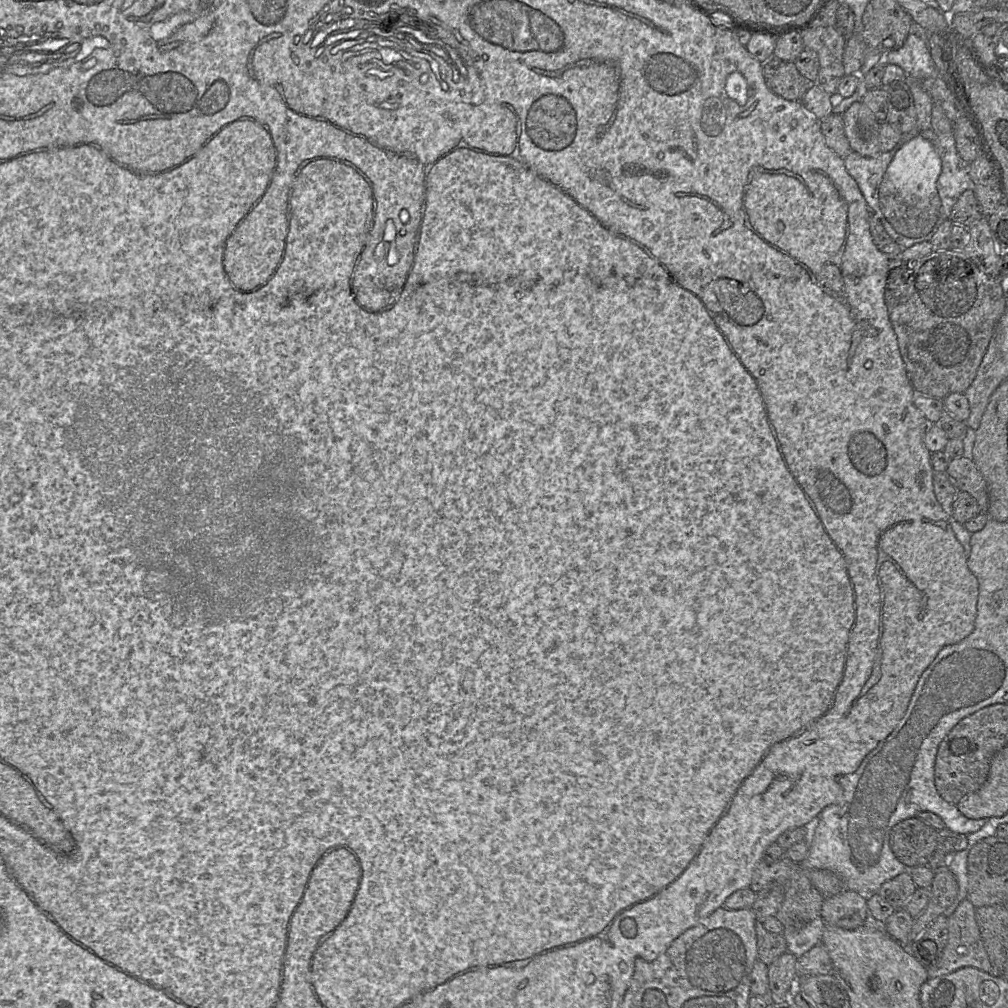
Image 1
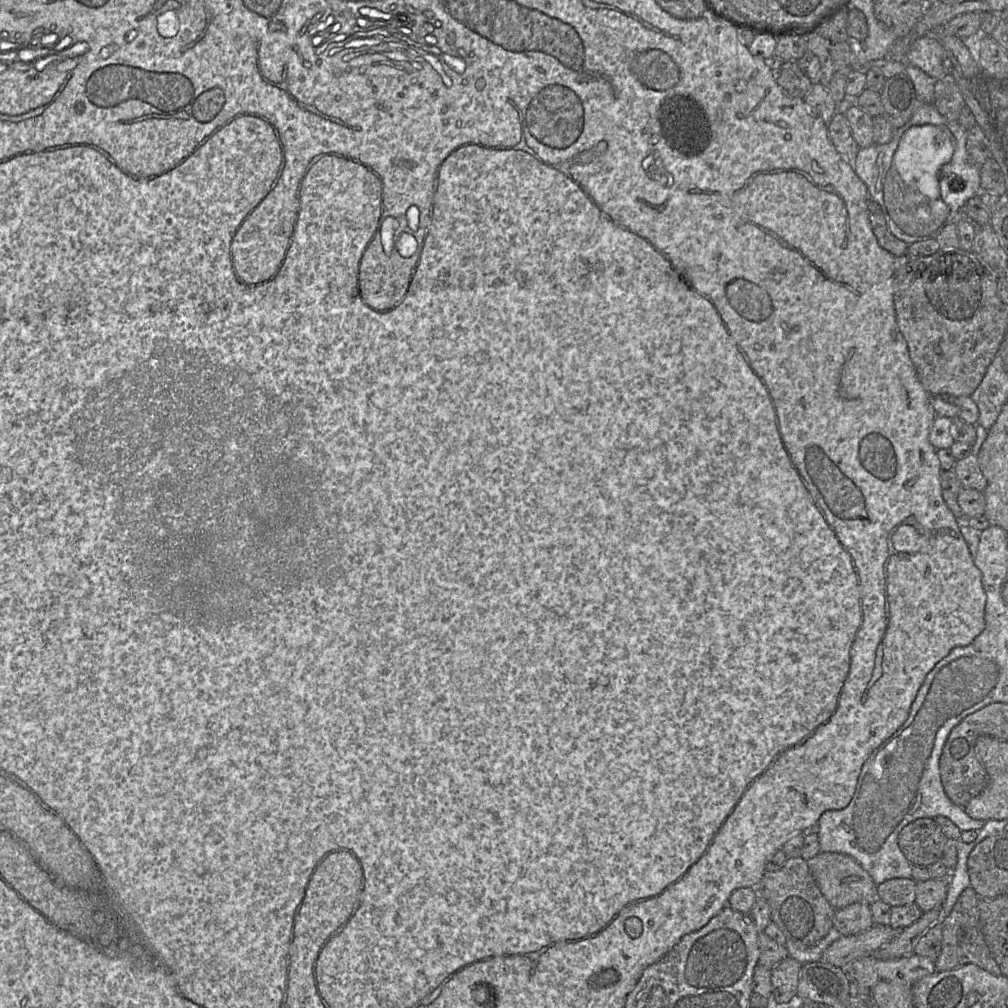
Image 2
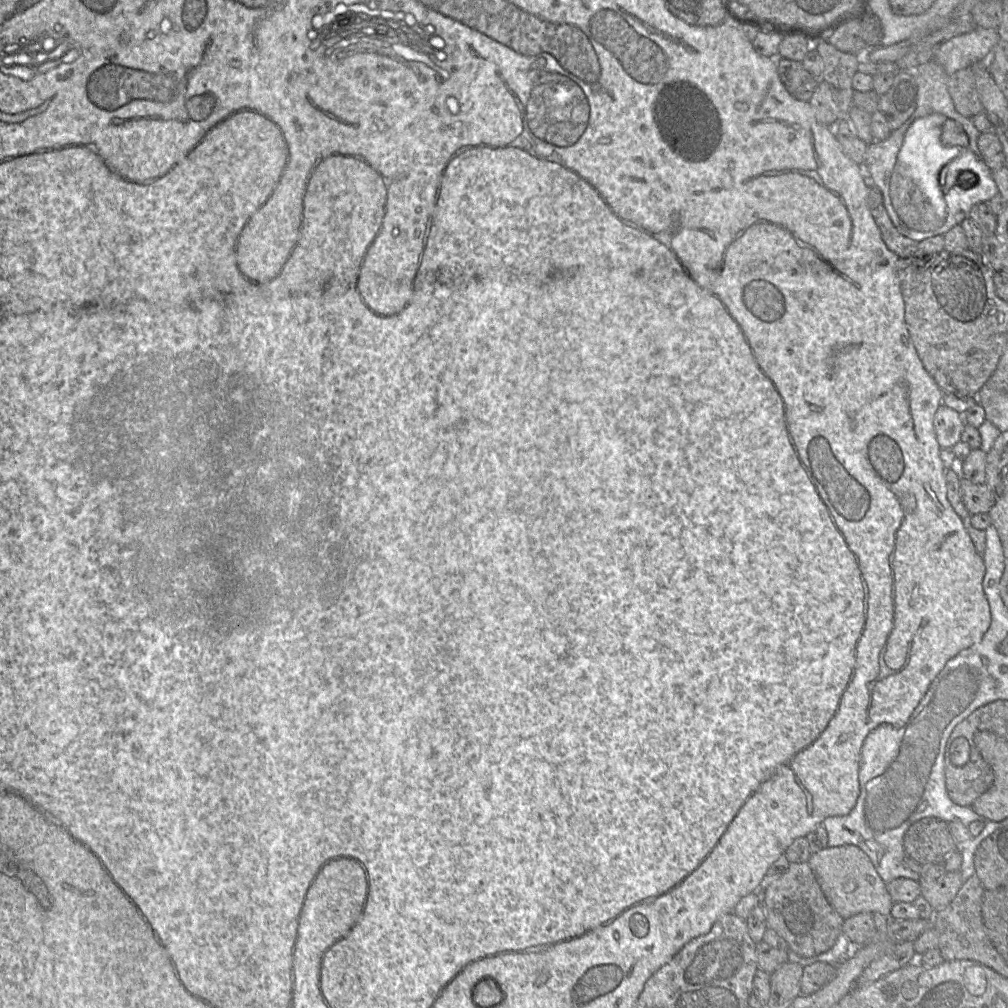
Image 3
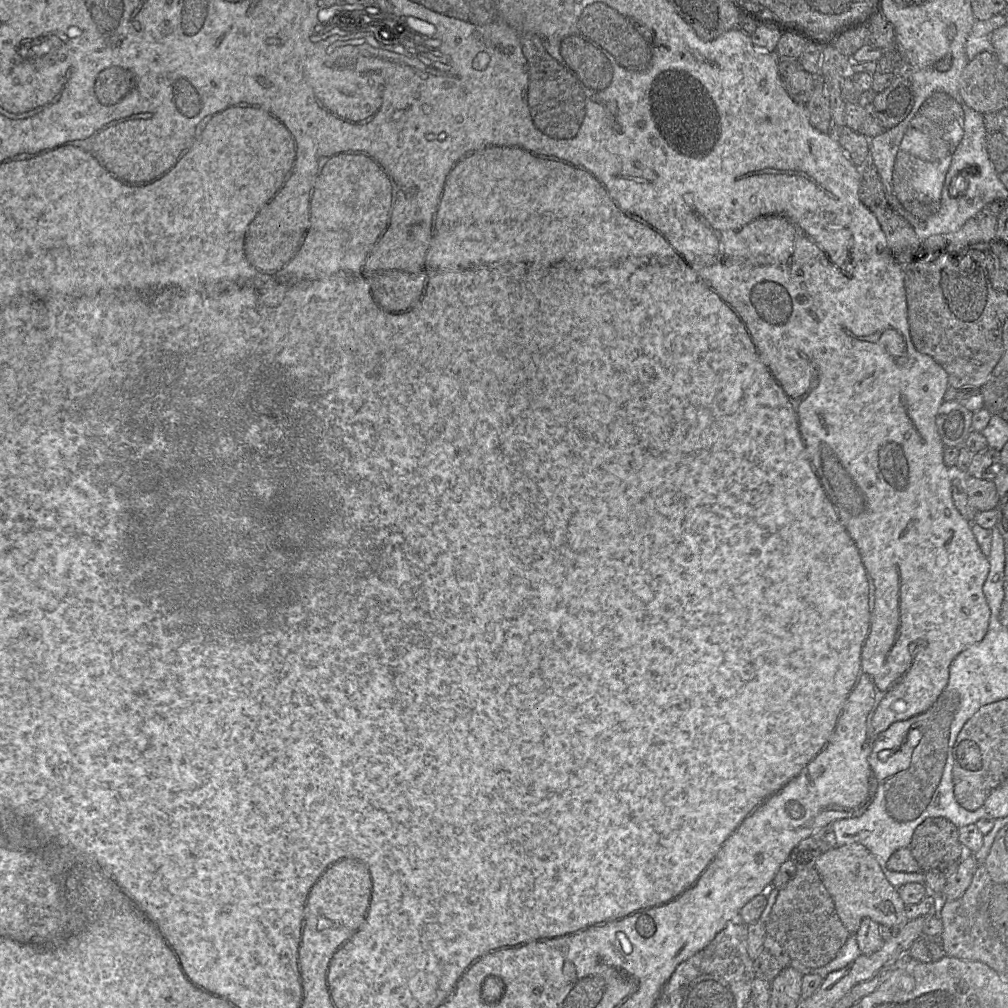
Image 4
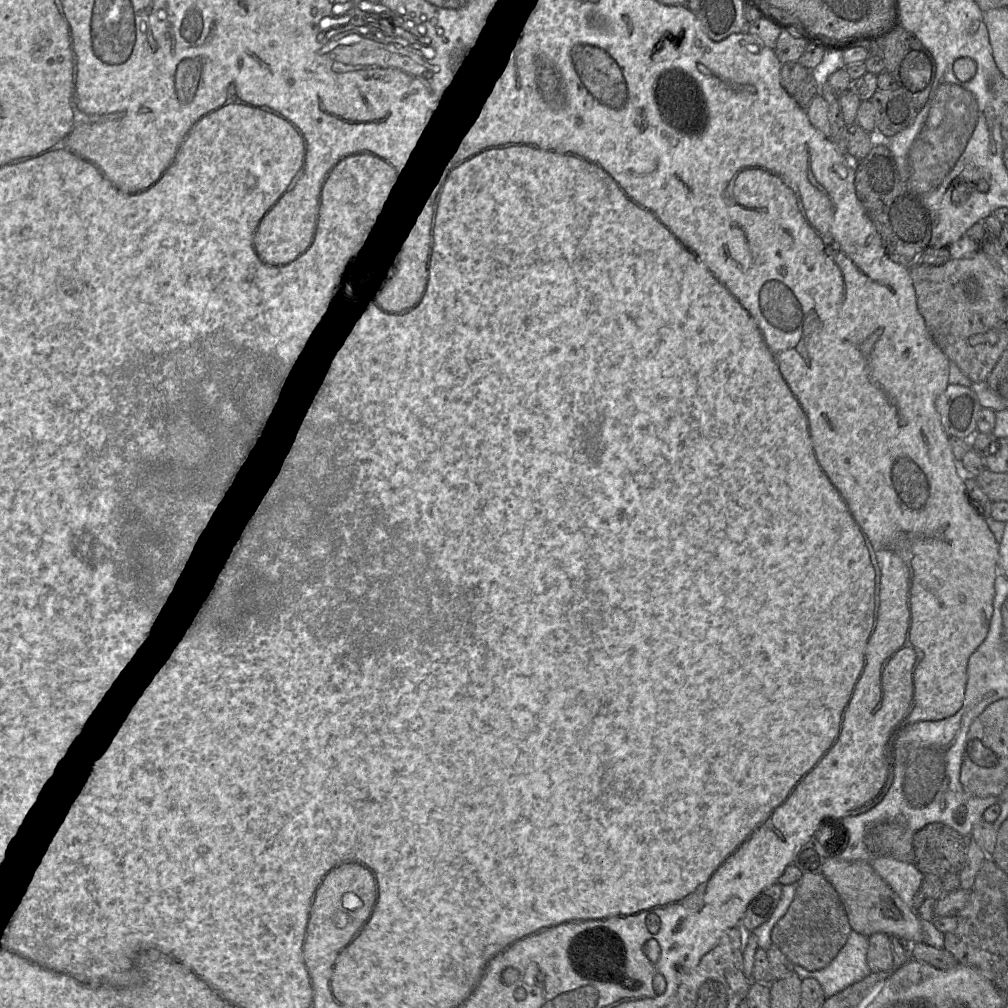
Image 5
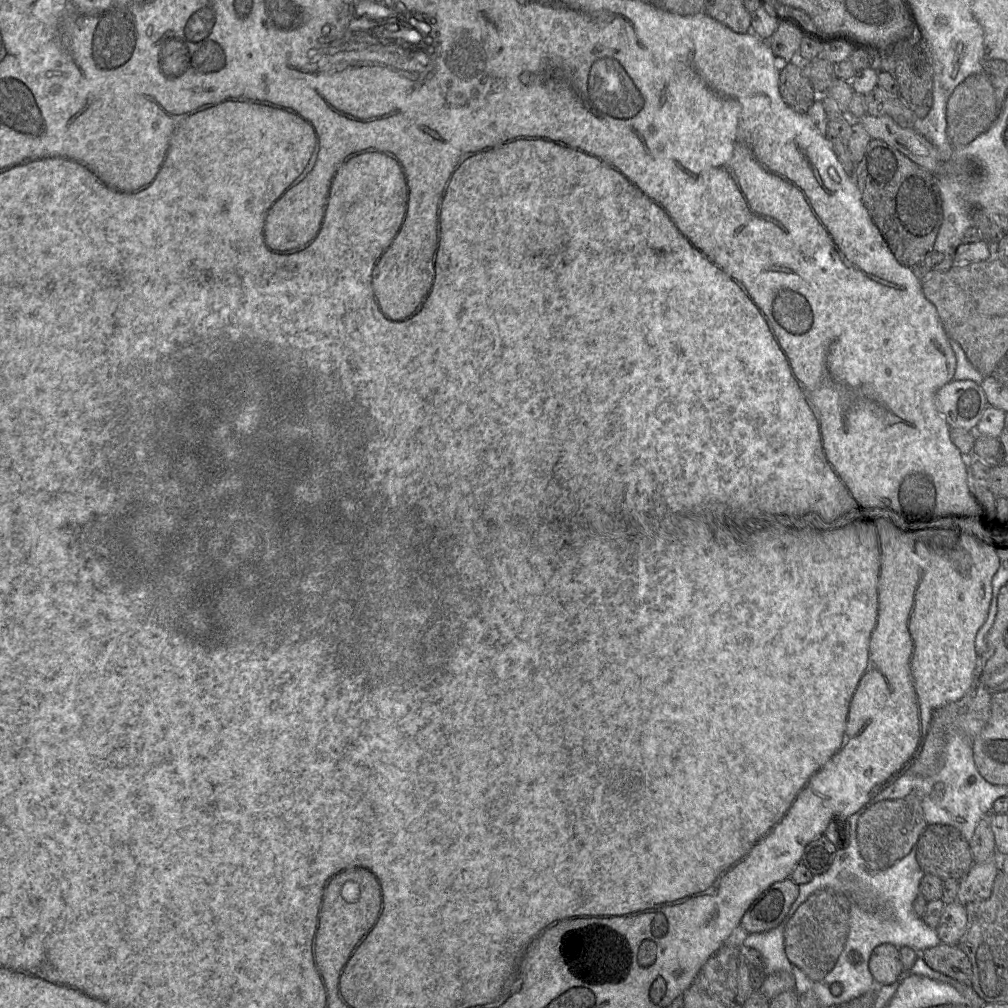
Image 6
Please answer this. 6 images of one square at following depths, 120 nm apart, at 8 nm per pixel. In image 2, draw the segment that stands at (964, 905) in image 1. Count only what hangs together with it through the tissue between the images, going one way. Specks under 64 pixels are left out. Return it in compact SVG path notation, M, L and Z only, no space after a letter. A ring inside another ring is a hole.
M969 886L960 894L949 915L941 918L943 940L941 953L934 962L936 972L961 968L967 964L975 964L995 976L1002 975L980 928L979 899L980 897L974 888Z

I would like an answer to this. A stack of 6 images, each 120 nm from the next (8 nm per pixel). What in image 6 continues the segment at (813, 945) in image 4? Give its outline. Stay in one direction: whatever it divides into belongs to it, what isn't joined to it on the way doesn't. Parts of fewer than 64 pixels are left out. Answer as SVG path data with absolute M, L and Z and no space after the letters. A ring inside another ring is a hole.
M832 888L813 892L796 910L784 931L784 948L789 961L810 980L817 982L834 968L849 932L849 896Z

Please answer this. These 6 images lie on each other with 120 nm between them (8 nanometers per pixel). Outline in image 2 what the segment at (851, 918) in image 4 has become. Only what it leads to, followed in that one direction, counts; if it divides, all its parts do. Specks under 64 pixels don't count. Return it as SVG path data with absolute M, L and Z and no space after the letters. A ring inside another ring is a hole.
M819 852L806 861L820 891L835 910L856 902L870 905L879 899L877 884L853 857L837 852Z

